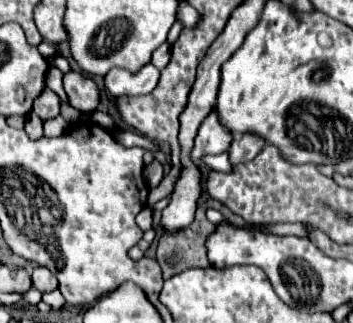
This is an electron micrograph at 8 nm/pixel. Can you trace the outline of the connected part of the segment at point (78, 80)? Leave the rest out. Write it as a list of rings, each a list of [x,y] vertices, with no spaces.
[[[70,71],[64,75],[64,89],[68,95],[68,103],[80,113],[94,113],[100,103],[100,91],[92,77],[84,73]]]

